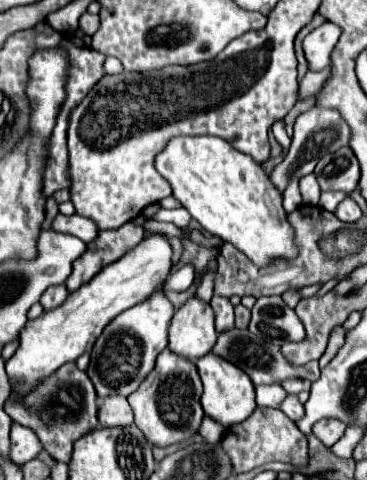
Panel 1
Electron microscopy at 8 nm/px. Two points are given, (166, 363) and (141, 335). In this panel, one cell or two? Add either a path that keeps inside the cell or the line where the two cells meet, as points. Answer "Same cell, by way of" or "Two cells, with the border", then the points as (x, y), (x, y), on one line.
Two cells, with the border (127, 398), (139, 388), (145, 377), (155, 368), (159, 353), (168, 348)

